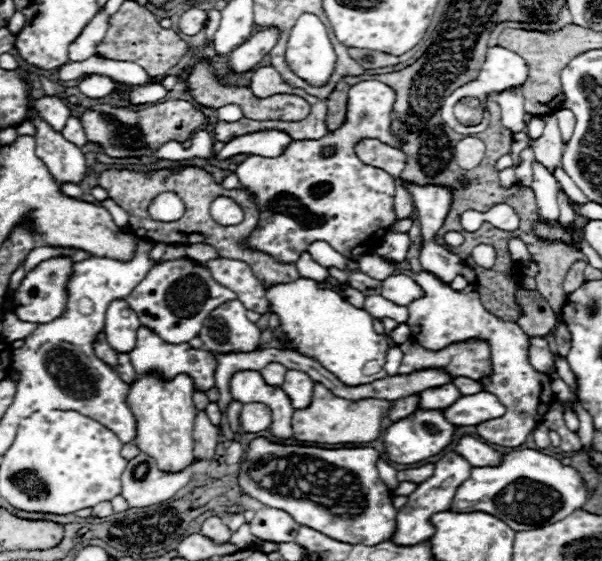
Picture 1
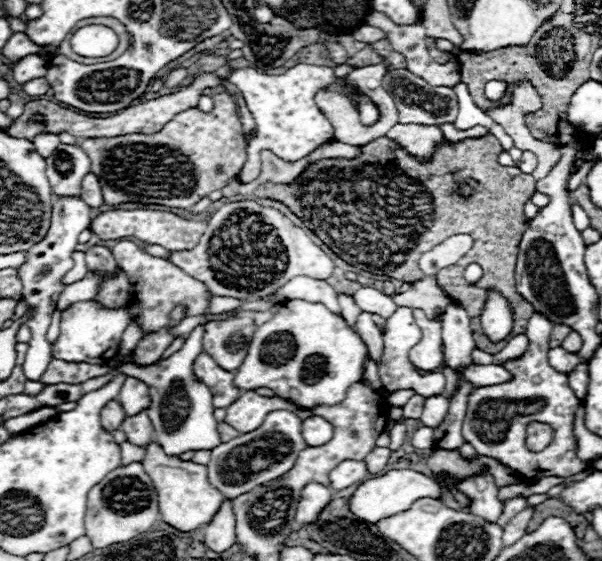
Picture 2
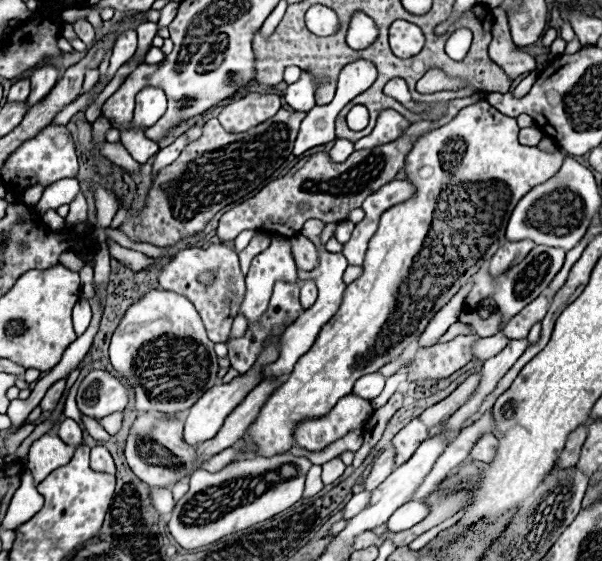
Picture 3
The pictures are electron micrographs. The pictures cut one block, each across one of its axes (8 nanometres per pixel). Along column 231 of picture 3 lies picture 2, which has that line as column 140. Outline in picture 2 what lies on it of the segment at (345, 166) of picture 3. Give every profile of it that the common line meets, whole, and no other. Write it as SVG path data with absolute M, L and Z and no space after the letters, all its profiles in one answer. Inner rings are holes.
M110 210L100 214L92 224L90 230L100 238L100 240L120 240L126 236L134 236L140 242L146 244L158 244L170 252L184 252L192 250L198 242L200 236L206 230L206 222L192 222L184 220L176 214L170 212L154 212L154 210Z

